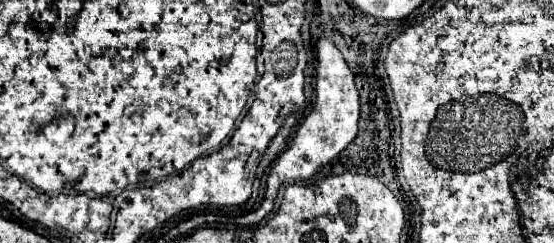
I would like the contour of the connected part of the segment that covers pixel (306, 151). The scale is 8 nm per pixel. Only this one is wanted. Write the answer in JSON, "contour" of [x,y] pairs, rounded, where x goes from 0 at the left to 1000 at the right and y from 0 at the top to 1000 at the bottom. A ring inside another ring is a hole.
{"contour":[[[597,160],[572,169],[572,342],[569,342],[569,432],[561,465],[543,506],[532,572],[518,605],[518,621],[496,663],[480,749],[478,815],[466,864],[435,885],[428,926],[468,922],[495,852],[495,827],[504,786],[504,761],[518,745],[554,745],[569,712],[576,712],[594,663],[601,663],[644,556],[648,498],[648,383],[637,333],[637,300],[626,276],[616,210],[605,193]]]}

